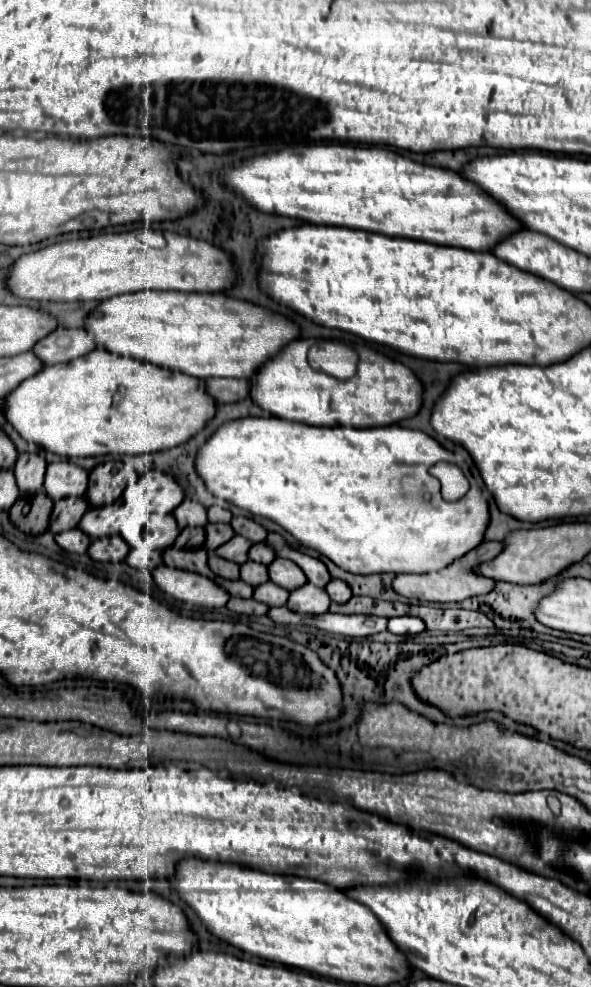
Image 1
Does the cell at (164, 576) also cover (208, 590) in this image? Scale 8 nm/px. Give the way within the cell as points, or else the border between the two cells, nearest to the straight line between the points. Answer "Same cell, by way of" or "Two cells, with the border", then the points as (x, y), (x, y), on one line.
Same cell, by way of (199, 579)

